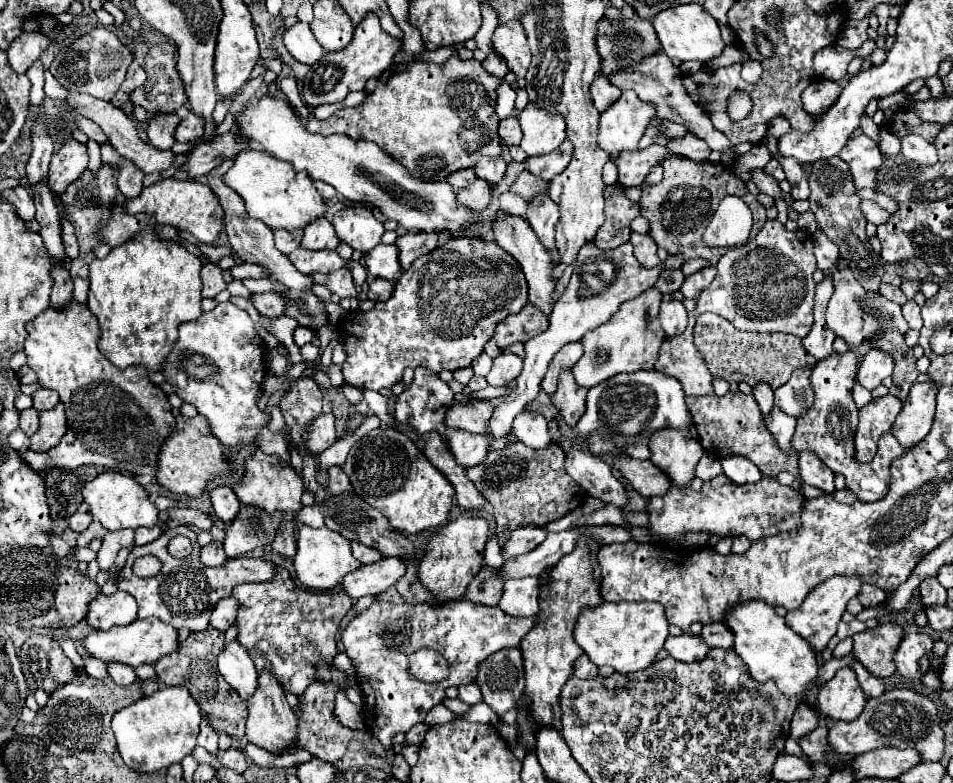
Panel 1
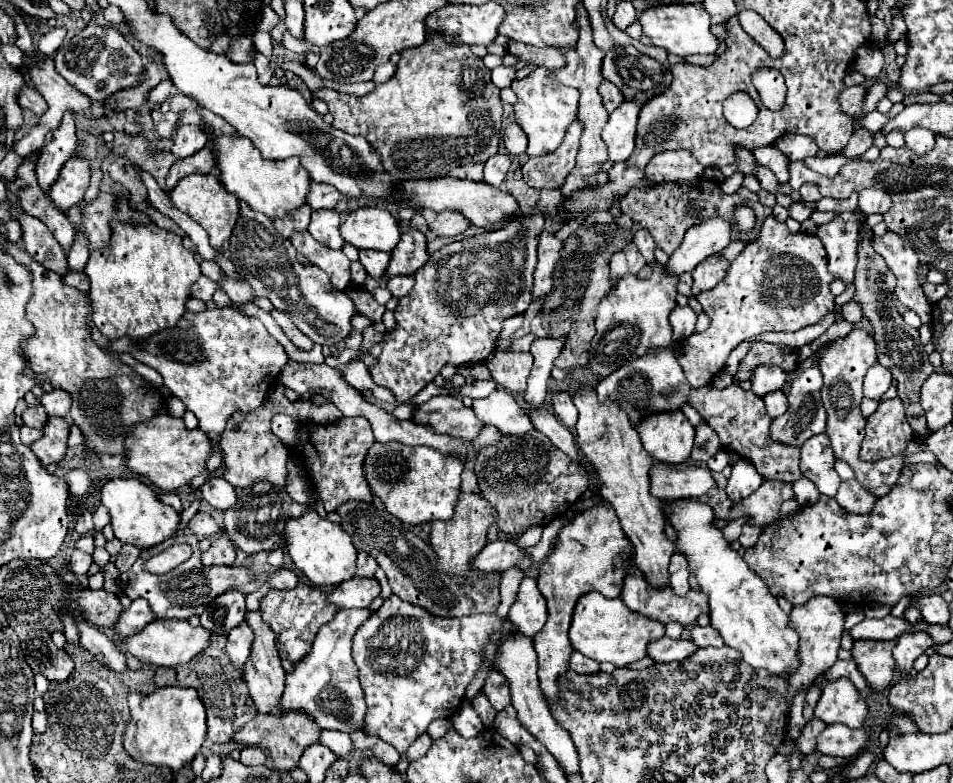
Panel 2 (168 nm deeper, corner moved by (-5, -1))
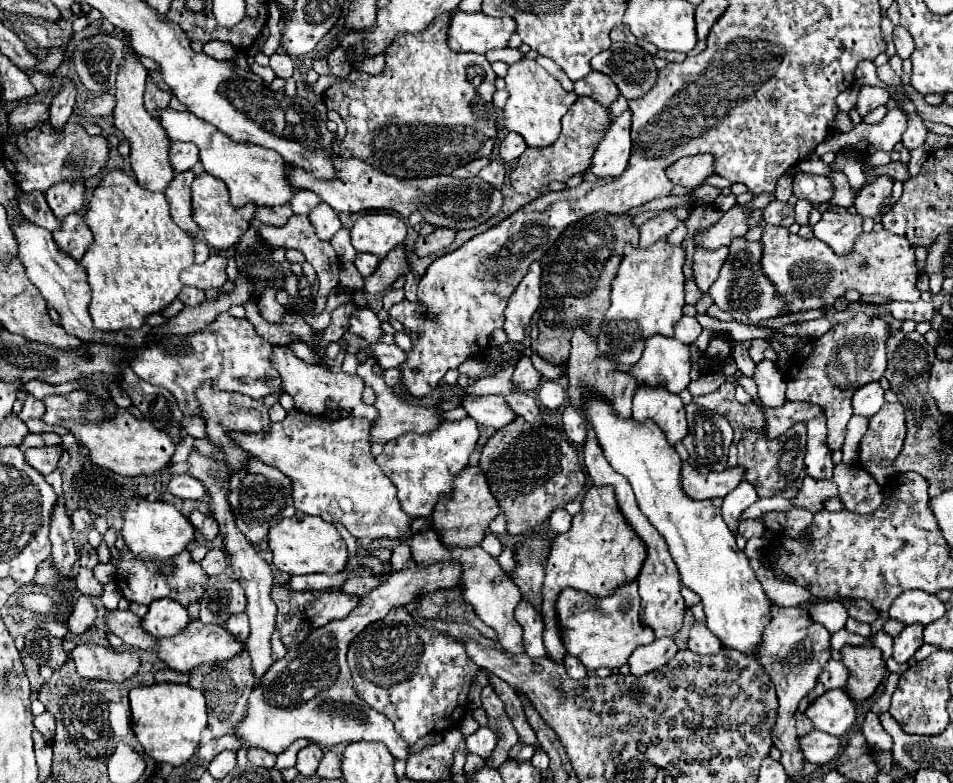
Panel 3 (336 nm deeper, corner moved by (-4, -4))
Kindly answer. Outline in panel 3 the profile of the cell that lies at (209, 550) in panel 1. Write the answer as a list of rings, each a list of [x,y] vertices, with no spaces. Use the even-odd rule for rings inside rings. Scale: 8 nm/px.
[[[209,549],[205,559],[201,561],[201,567],[207,575],[219,575],[225,571],[225,561],[227,561],[227,553],[225,549]]]

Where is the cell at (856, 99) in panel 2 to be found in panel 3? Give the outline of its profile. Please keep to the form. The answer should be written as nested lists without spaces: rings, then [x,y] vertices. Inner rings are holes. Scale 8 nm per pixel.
[[[861,87],[859,99],[857,99],[857,113],[861,117],[865,117],[867,113],[871,113],[875,107],[885,105],[889,101],[889,93],[881,87]]]

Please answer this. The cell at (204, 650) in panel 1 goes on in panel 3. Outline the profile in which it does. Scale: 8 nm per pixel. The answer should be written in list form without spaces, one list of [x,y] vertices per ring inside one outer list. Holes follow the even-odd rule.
[[[243,651],[241,655],[235,655],[233,659],[225,663],[201,663],[201,667],[195,667],[195,671],[189,673],[187,685],[193,689],[199,689],[205,695],[207,713],[209,713],[209,729],[213,737],[223,737],[227,733],[233,733],[233,727],[237,727],[237,723],[245,717],[249,695],[255,685],[249,653]]]

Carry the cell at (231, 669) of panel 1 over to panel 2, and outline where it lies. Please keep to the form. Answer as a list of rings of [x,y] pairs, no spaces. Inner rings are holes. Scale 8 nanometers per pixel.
[[[242,622],[238,626],[234,626],[230,632],[228,632],[228,646],[226,646],[226,652],[230,656],[230,660],[234,662],[236,668],[244,668],[248,656],[250,656],[250,648],[252,648],[252,628]]]

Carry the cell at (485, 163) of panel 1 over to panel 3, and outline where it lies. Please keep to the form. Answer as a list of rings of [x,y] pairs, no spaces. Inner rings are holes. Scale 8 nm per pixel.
[[[495,159],[495,161],[491,161],[487,167],[481,169],[479,177],[485,179],[489,185],[501,189],[501,185],[503,185],[503,181],[505,181],[505,171],[507,171],[507,169],[505,169],[505,163],[499,161],[499,159]]]

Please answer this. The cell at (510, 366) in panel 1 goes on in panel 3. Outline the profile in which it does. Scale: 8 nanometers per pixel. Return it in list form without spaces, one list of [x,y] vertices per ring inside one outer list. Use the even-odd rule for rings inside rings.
[[[521,357],[515,365],[515,371],[513,371],[513,385],[519,389],[519,391],[535,391],[539,387],[539,381],[541,381],[541,373],[533,367],[531,359],[529,357]]]

